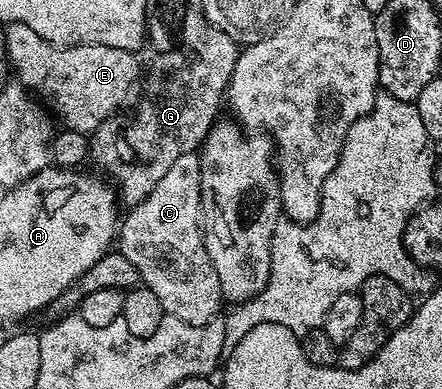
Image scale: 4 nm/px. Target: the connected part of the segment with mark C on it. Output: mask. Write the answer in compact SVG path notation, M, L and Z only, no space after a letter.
M198 153L186 154L173 163L169 172L157 180L157 188L141 200L141 204L130 207L117 230L117 250L123 255L123 261L139 273L138 281L147 287L157 300L161 300L164 314L177 316L177 320L185 320L185 324L193 324L204 328L220 314L225 306L221 292L221 280L217 280L217 268L213 268L213 260L209 260L209 252L203 243L201 229L201 172L199 171Z

